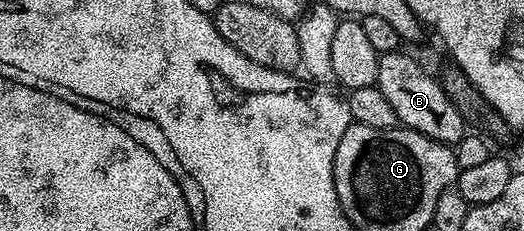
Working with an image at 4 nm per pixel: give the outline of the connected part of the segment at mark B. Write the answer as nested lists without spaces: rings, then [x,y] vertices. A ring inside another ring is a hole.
[[[401,49],[378,59],[378,87],[395,110],[399,123],[407,130],[415,130],[437,142],[457,144],[468,127],[455,102],[444,92],[441,81],[433,78],[410,54]]]

